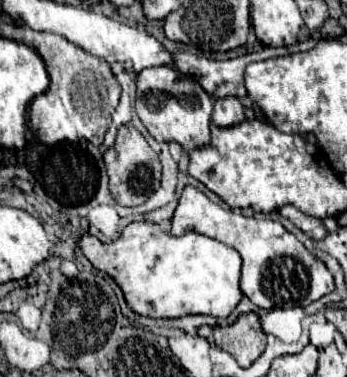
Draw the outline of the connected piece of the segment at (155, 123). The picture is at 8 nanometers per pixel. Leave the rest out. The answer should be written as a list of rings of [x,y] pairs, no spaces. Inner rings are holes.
[[[170,66],[144,68],[138,74],[138,96],[136,112],[142,124],[156,140],[178,142],[184,150],[202,148],[210,142],[210,116],[212,116],[212,98],[204,88],[192,78],[180,76],[180,72]]]

